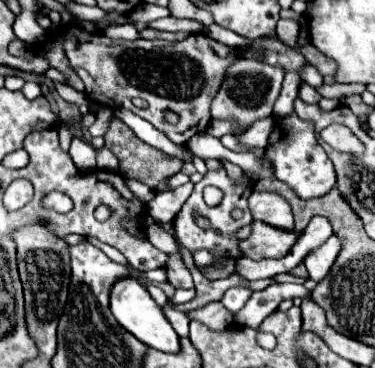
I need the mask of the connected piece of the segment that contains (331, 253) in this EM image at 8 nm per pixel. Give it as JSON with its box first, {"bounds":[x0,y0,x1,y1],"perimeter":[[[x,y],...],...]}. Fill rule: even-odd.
{"bounds":[304,235,340,281],"perimeter":[[[330,235],[320,247],[316,247],[314,251],[310,251],[304,257],[304,267],[308,271],[308,277],[312,281],[322,281],[328,273],[328,269],[332,267],[336,253],[340,251],[340,239],[336,235]]]}

